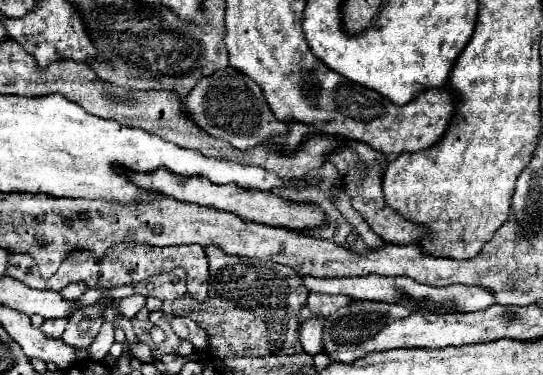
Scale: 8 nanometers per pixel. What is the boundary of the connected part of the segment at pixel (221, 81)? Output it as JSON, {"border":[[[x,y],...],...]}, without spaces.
{"border":[[[228,70],[228,72],[218,72],[214,76],[202,78],[196,88],[186,96],[184,100],[184,108],[188,110],[188,114],[192,116],[192,120],[206,130],[210,136],[222,138],[226,142],[230,142],[234,148],[238,150],[248,150],[256,144],[262,144],[266,140],[270,140],[276,134],[288,134],[286,140],[286,152],[292,152],[298,148],[298,144],[304,140],[304,136],[310,132],[316,132],[314,128],[306,126],[306,124],[298,124],[298,122],[280,122],[274,118],[262,88],[250,80],[246,74],[238,72],[238,70]]]}

